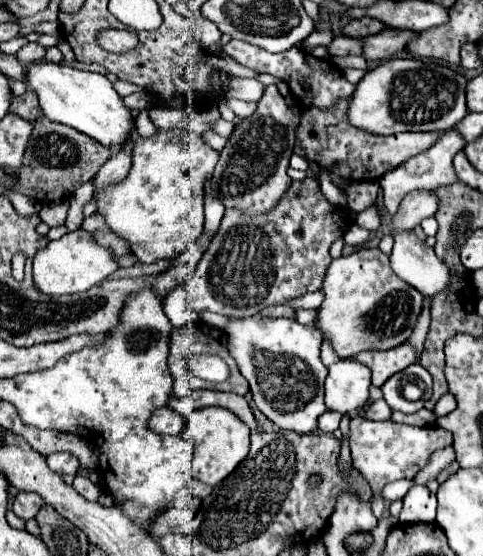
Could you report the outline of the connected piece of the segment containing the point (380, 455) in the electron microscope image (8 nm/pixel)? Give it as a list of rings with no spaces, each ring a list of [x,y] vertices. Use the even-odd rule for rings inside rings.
[[[354,415],[350,421],[350,451],[352,451],[352,463],[354,467],[364,475],[364,479],[370,483],[373,493],[371,508],[377,519],[382,518],[385,510],[384,500],[381,496],[382,489],[390,481],[398,481],[404,477],[414,477],[430,459],[430,455],[438,449],[444,449],[446,445],[452,445],[452,435],[448,431],[442,431],[442,427],[412,427],[412,425],[402,425],[394,421],[368,421],[360,415]]]

